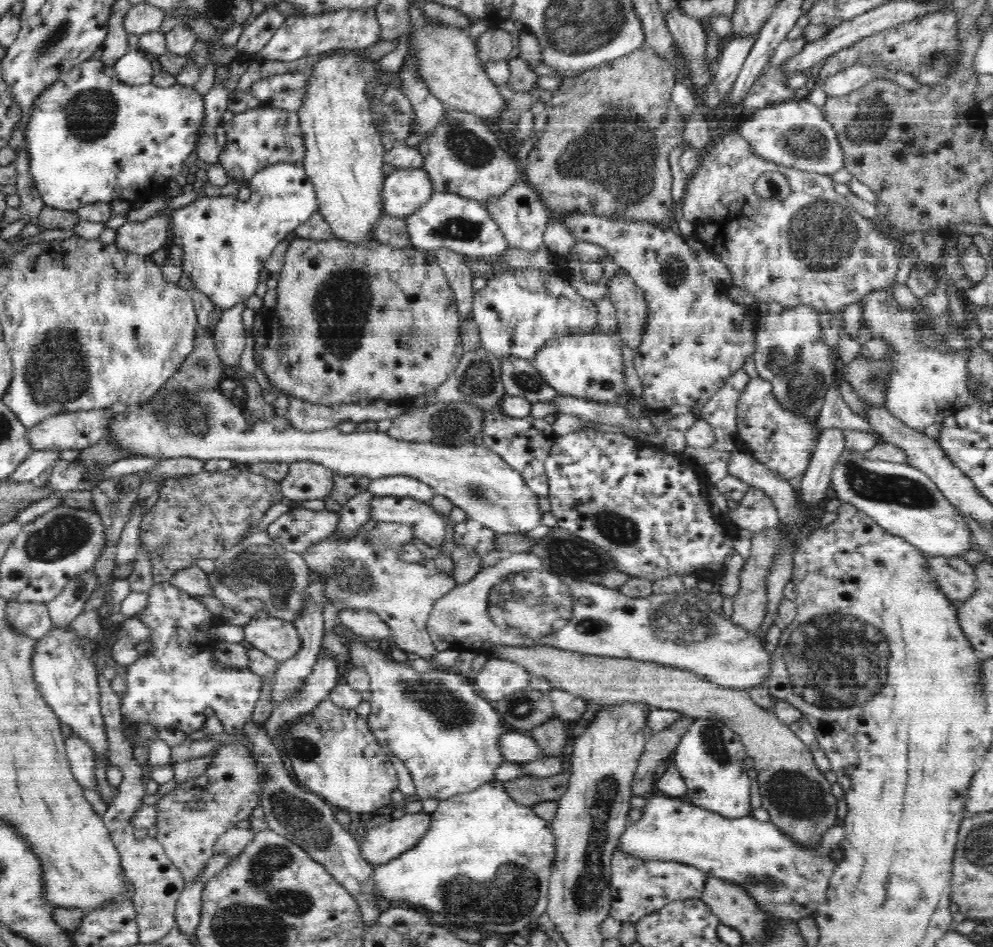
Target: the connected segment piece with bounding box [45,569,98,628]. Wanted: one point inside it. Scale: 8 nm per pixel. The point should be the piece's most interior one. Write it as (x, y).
(71, 602)

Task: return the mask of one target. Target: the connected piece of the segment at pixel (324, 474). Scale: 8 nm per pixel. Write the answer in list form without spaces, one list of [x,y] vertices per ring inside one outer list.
[[[312,461],[289,463],[290,474],[282,481],[281,491],[288,500],[324,499],[334,488],[334,472]]]

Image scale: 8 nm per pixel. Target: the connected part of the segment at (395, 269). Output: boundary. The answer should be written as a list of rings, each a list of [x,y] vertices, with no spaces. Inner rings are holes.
[[[296,236],[290,241],[285,252],[284,266],[277,279],[277,299],[278,306],[275,306],[274,317],[278,318],[280,334],[270,336],[270,340],[267,340],[268,346],[262,352],[262,368],[276,390],[306,403],[334,407],[360,400],[404,400],[410,396],[423,395],[434,391],[451,372],[455,371],[464,353],[460,337],[460,313],[456,306],[455,294],[432,251],[414,247],[394,248],[390,244],[382,244],[376,240],[347,244],[347,241],[335,237],[330,237],[328,241],[312,241]]]

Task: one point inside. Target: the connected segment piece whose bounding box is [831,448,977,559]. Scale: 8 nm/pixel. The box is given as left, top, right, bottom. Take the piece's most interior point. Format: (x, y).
(904, 501)

